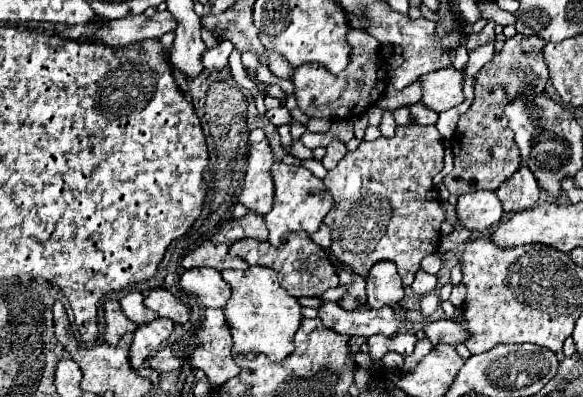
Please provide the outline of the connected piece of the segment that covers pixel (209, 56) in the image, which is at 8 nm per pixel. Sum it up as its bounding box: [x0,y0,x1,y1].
[202,41,234,69]

